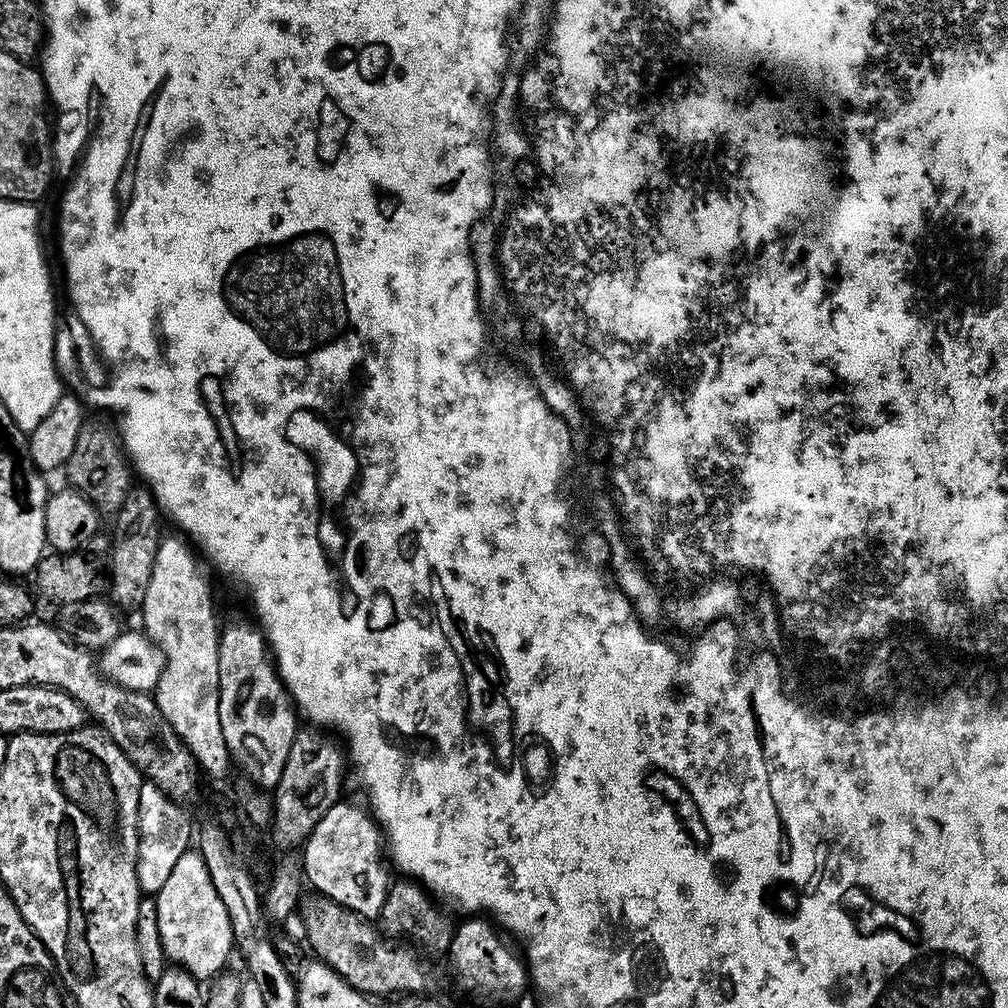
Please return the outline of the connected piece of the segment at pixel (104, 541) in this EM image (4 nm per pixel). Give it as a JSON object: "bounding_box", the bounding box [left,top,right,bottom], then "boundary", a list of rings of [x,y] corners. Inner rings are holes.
{"bounding_box":[33,532,111,623],"boundary":[[[104,532],[96,533],[79,552],[46,554],[36,565],[34,579],[33,617],[39,623],[53,623],[61,607],[76,601],[84,601],[103,593],[107,587],[107,577],[102,574],[106,568],[111,547],[111,537]]]}

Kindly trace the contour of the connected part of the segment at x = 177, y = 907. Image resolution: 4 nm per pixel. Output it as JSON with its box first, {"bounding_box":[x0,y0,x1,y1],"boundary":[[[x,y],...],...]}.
{"bounding_box":[155,850,234,982],"boundary":[[[197,850],[184,852],[174,865],[170,878],[166,878],[166,886],[162,886],[162,890],[155,893],[155,897],[158,906],[158,934],[162,934],[164,954],[169,961],[189,972],[200,982],[208,982],[221,975],[225,971],[224,963],[227,962],[228,955],[232,950],[234,952],[231,917],[214,888],[202,853]]]}

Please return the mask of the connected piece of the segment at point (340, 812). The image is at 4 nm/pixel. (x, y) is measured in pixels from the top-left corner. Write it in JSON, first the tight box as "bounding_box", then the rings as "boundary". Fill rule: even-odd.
{"bounding_box":[302,802,390,922],"boundary":[[[337,802],[330,806],[322,822],[314,826],[312,833],[303,842],[302,876],[307,883],[309,880],[317,888],[315,891],[319,895],[346,906],[372,922],[379,917],[382,902],[390,887],[386,848],[382,843],[380,825],[375,819],[363,807],[360,809],[356,804],[344,803]]]}

